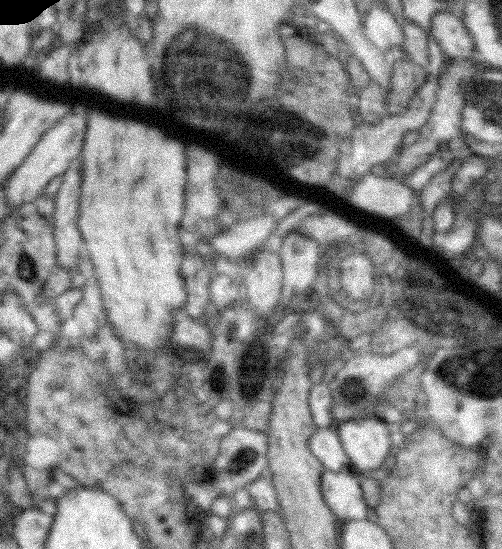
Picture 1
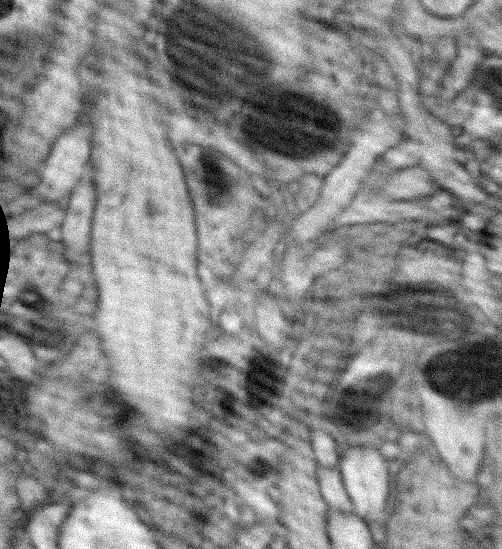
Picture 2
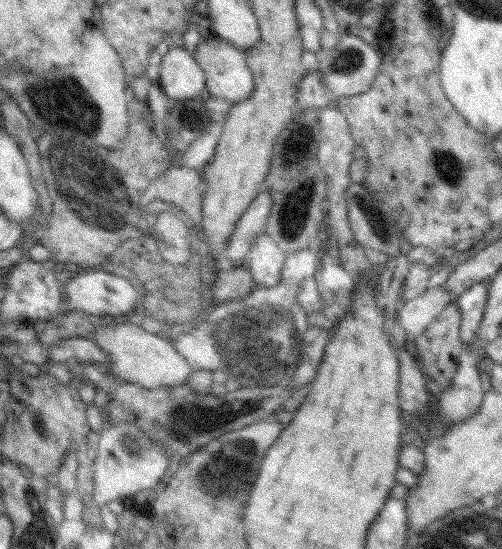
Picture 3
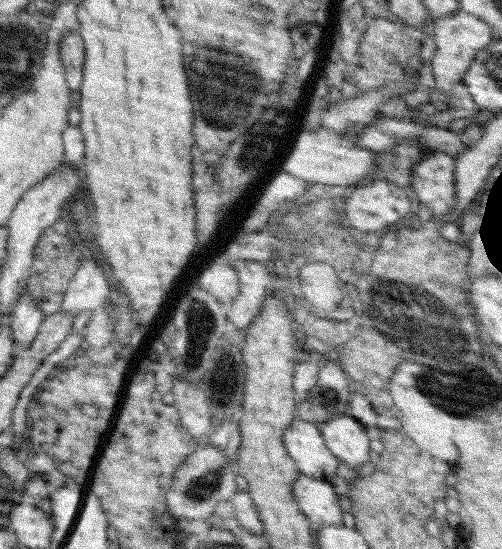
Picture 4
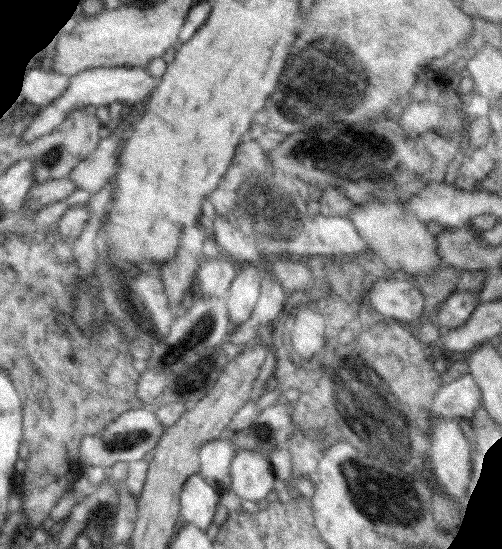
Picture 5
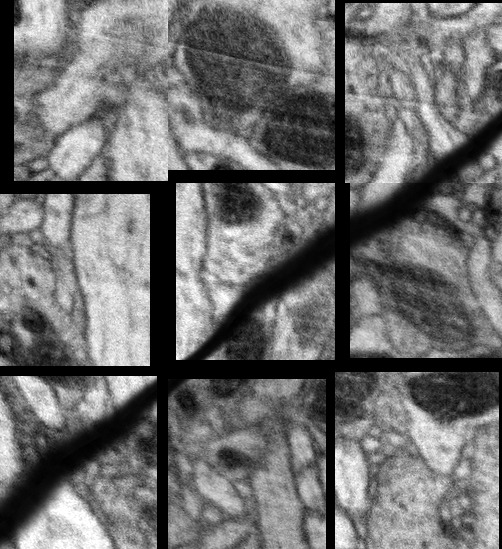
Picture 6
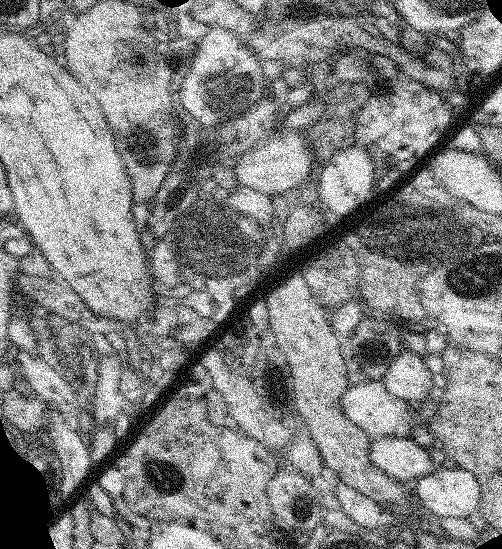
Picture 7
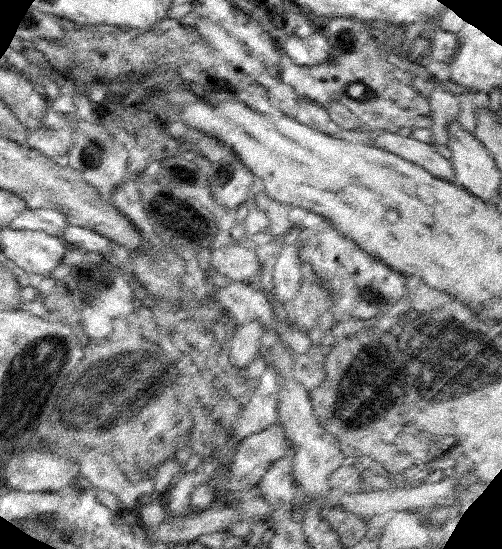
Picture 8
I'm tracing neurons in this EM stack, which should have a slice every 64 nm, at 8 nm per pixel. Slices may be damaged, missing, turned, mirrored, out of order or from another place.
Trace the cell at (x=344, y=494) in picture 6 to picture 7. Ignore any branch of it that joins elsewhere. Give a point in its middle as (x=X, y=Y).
(x=411, y=378)

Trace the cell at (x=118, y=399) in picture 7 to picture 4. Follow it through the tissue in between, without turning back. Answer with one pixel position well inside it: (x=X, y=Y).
(x=88, y=292)

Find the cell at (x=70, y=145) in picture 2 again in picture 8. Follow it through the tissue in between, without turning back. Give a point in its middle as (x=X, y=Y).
(x=475, y=172)

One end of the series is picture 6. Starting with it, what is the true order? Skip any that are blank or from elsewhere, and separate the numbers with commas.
6, 2, 8, 1, 5, 4, 3, 7

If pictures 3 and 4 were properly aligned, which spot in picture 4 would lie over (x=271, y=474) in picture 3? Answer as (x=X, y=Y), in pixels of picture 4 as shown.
(x=178, y=93)

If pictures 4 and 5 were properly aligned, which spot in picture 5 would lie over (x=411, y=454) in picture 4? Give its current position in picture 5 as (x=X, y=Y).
(x=304, y=523)

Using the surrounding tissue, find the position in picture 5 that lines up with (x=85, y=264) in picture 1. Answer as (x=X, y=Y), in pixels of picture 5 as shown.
(x=106, y=182)

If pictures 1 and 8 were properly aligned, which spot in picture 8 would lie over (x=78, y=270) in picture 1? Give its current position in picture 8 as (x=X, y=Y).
(x=339, y=128)

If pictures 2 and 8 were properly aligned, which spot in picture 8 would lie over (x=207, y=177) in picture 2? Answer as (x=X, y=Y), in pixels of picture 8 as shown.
(x=372, y=287)

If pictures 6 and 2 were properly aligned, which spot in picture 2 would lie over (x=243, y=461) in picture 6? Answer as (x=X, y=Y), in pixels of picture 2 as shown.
(x=274, y=466)

